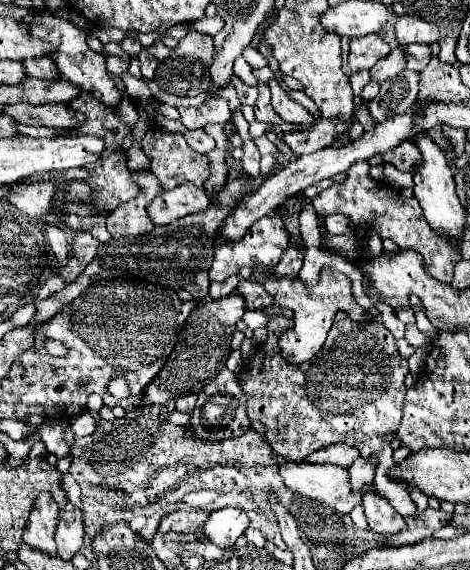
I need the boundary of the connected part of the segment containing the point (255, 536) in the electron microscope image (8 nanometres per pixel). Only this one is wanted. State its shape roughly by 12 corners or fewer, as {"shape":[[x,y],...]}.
{"shape":[[249,527],[244,533],[248,542],[264,548],[266,538],[258,529]]}

